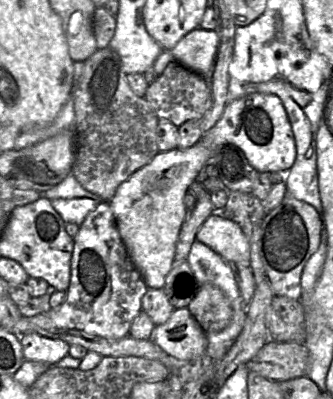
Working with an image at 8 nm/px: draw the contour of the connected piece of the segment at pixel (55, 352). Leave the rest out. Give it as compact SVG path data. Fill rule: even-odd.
M28 333L20 337L23 356L27 361L44 362L48 365L56 364L69 353L70 345L61 340Z

